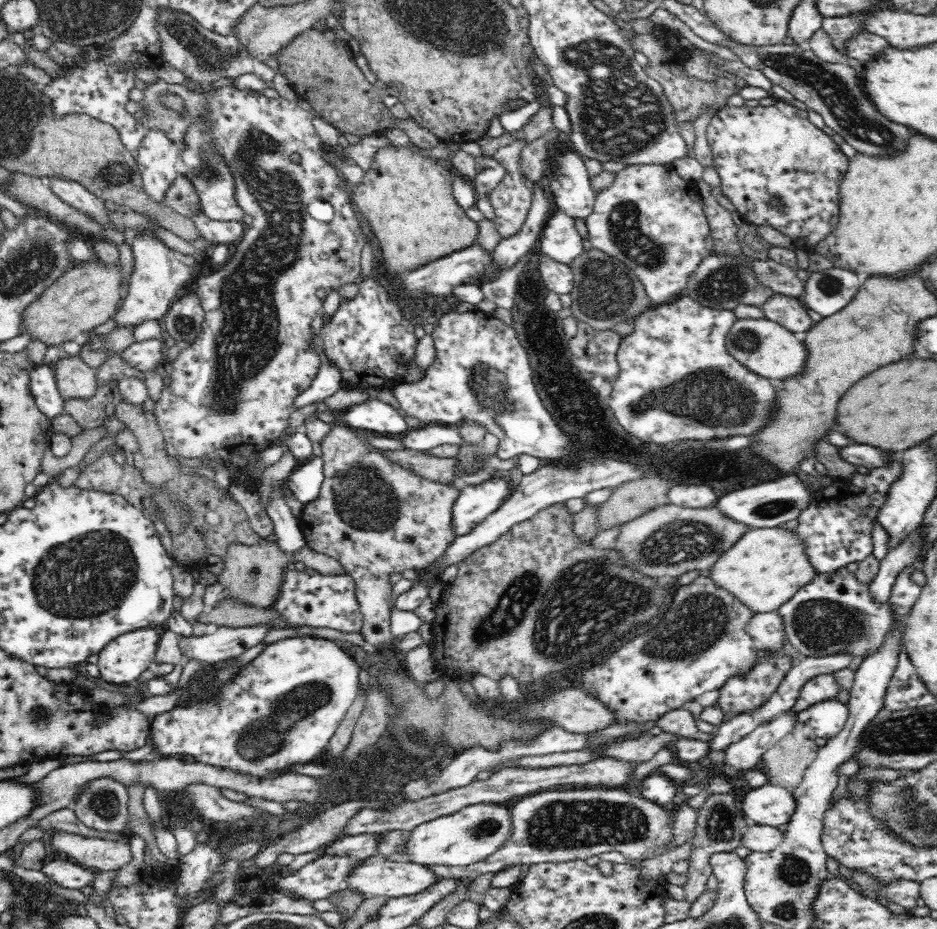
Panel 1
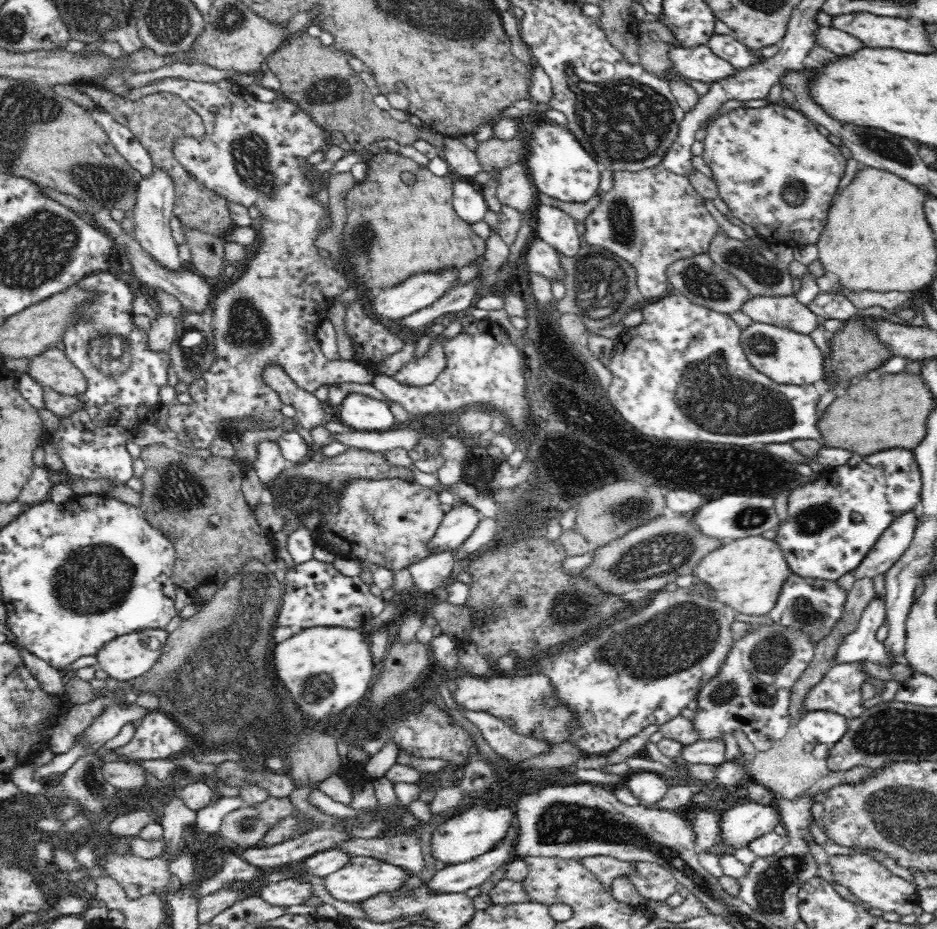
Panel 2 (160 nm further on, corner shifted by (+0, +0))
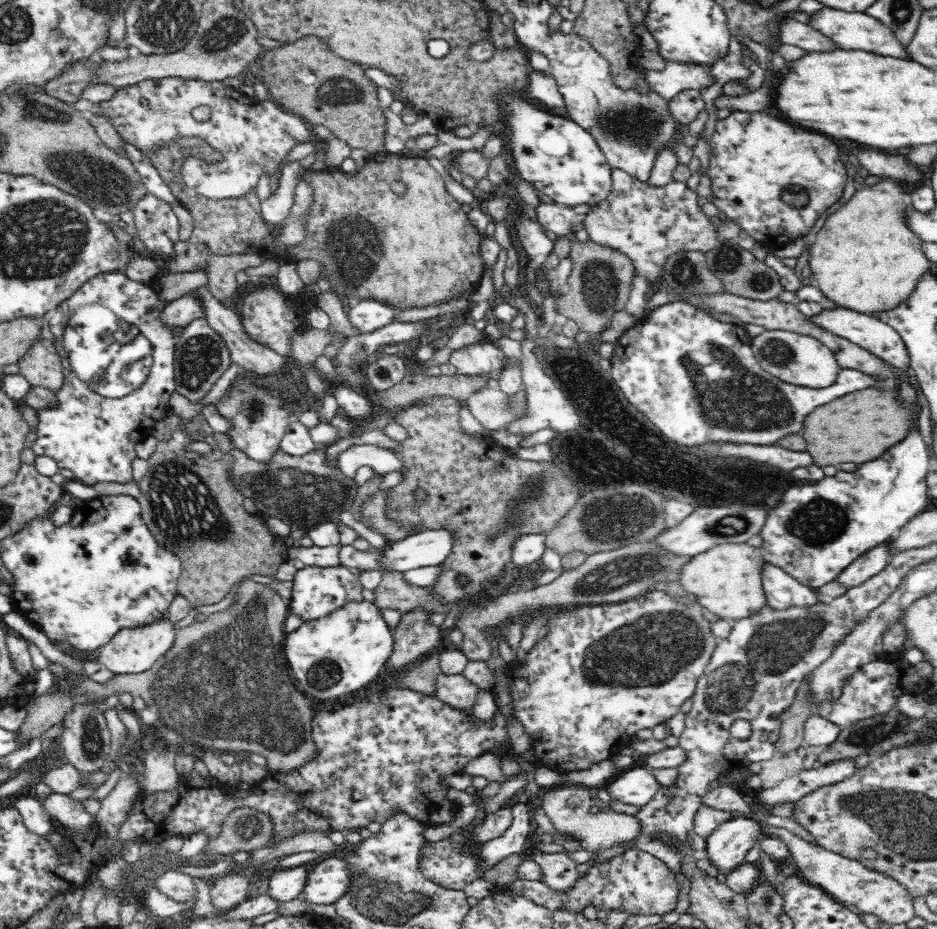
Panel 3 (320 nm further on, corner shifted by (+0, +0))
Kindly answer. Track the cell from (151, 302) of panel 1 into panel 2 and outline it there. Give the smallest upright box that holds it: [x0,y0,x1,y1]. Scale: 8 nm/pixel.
[130,170,184,270]

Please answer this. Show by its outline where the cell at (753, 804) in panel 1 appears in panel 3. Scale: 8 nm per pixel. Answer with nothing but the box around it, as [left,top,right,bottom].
[702,815,763,878]

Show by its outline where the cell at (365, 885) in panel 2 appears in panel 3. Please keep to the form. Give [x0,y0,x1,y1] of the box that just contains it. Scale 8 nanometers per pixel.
[302,857,352,904]

